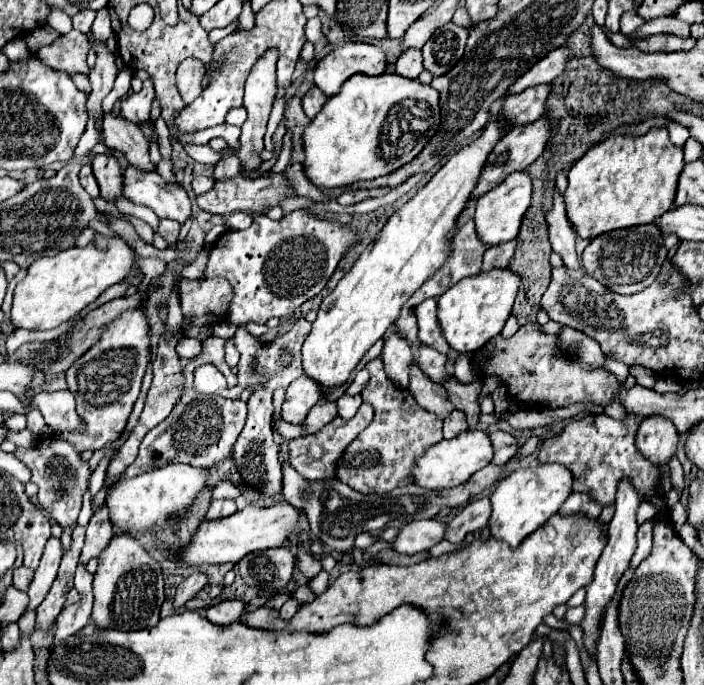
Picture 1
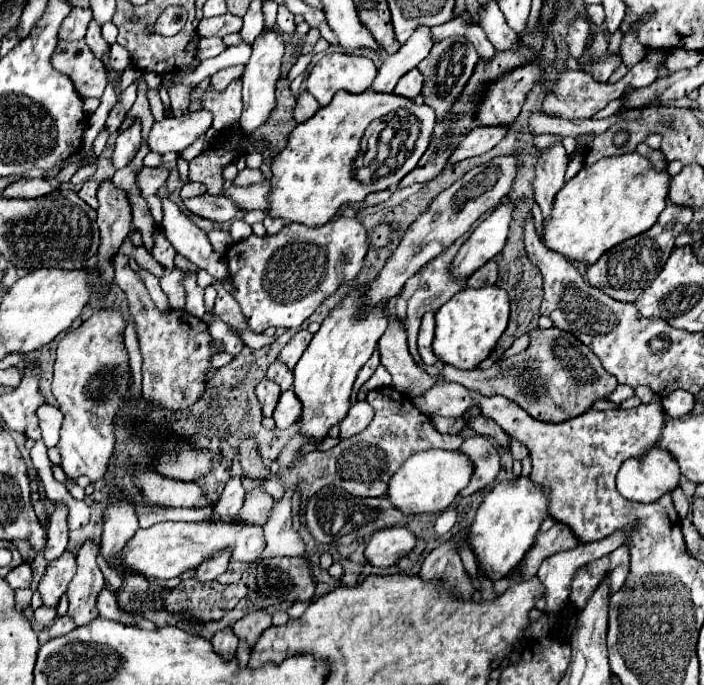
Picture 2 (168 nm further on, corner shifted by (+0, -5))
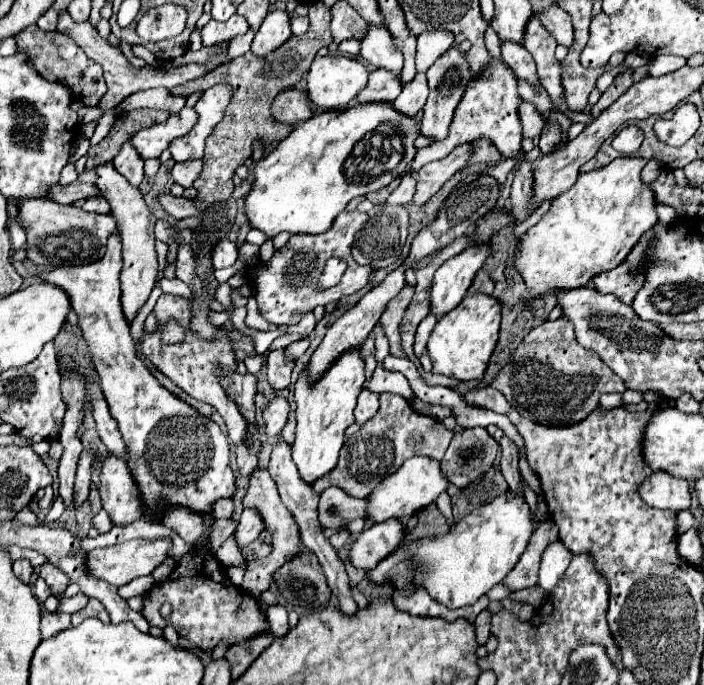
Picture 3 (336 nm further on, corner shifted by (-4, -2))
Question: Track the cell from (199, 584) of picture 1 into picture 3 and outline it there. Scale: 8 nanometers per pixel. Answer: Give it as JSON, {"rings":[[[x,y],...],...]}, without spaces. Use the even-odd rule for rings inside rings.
{"rings":[[[248,508],[248,510],[242,512],[240,524],[238,524],[236,532],[234,532],[234,538],[236,538],[240,548],[244,548],[250,542],[254,542],[260,536],[260,532],[264,530],[264,520],[262,520],[260,512],[254,512],[254,510],[256,508]]]}

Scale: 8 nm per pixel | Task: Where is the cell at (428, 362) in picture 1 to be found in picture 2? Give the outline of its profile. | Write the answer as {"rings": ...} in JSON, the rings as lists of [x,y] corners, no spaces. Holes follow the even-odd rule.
{"rings":[[[550,327],[536,329],[530,333],[530,337],[530,347],[520,355],[506,359],[502,365],[492,365],[488,371],[460,371],[456,367],[444,365],[440,371],[440,379],[460,383],[470,391],[480,391],[480,395],[502,395],[526,409],[528,415],[532,415],[534,419],[548,423],[574,419],[588,411],[594,401],[608,399],[616,389],[616,377],[604,371],[600,359],[596,359],[592,349],[580,343],[574,335]]]}

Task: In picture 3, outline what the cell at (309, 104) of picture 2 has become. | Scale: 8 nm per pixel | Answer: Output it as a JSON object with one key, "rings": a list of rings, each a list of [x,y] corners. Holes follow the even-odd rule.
{"rings":[[[290,88],[280,92],[280,96],[276,96],[270,112],[274,120],[280,120],[284,124],[298,124],[312,118],[312,112],[308,106],[310,106],[310,100],[306,92]]]}

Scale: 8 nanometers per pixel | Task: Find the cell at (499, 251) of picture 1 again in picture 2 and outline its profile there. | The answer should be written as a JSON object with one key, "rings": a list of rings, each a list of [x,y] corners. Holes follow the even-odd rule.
{"rings":[[[492,259],[484,263],[478,271],[468,277],[468,287],[484,287],[484,285],[494,285],[498,279],[498,263]]]}

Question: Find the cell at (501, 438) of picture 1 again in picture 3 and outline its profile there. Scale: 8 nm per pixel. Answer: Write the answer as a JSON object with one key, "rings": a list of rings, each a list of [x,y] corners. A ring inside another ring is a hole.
{"rings":[[[464,428],[454,434],[440,466],[452,484],[466,488],[492,466],[496,452],[498,442],[484,428]]]}

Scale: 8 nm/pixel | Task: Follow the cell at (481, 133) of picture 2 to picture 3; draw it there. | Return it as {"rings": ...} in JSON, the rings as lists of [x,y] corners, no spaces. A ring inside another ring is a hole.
{"rings":[[[460,144],[456,146],[446,158],[436,160],[426,164],[424,168],[418,170],[418,184],[416,184],[416,194],[412,204],[424,206],[440,188],[446,180],[450,180],[472,156],[472,146],[470,144]]]}

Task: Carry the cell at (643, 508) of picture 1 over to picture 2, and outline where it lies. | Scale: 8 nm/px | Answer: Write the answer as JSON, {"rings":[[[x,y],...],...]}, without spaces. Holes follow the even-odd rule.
{"rings":[[[634,528],[616,531],[608,539],[584,543],[582,547],[548,557],[538,569],[540,581],[546,587],[546,609],[562,611],[570,601],[568,593],[570,593],[570,583],[574,573],[586,563],[612,553],[616,547],[622,547],[632,530]]]}

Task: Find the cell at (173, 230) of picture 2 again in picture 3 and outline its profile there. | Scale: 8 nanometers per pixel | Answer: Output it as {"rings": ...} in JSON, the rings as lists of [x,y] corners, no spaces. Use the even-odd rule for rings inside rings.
{"rings":[[[220,240],[220,244],[216,246],[216,252],[212,256],[212,262],[214,262],[214,270],[220,270],[220,268],[228,268],[236,262],[238,258],[238,248],[236,244],[232,244],[230,240]]]}

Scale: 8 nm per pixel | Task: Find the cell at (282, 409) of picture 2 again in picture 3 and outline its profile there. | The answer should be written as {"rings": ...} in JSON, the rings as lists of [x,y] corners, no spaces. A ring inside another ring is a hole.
{"rings":[[[282,396],[272,398],[272,400],[268,402],[268,406],[262,410],[264,432],[266,432],[268,436],[280,434],[280,430],[282,430],[284,424],[286,424],[288,412],[290,412],[290,402],[288,402],[286,398],[282,398]]]}

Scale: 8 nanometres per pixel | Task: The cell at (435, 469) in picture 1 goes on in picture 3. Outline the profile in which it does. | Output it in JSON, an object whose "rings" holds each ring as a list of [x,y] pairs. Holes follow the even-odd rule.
{"rings":[[[412,456],[408,458],[396,474],[384,478],[378,488],[372,490],[372,494],[366,498],[368,504],[368,518],[370,522],[384,522],[388,518],[404,518],[416,514],[420,508],[426,508],[432,504],[438,494],[442,494],[448,488],[446,476],[440,472],[440,466],[436,460],[426,456]]]}

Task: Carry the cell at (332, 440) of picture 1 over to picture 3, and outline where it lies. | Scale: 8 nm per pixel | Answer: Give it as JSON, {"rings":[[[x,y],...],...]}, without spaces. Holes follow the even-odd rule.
{"rings":[[[364,388],[358,396],[358,406],[356,406],[356,422],[358,424],[364,424],[370,416],[374,416],[380,408],[380,402],[378,402],[378,394],[376,392],[370,392],[368,388]]]}

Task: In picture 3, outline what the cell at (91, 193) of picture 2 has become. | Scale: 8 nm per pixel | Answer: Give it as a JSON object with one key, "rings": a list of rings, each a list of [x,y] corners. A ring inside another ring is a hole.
{"rings":[[[88,198],[82,206],[86,212],[96,212],[96,214],[110,214],[110,204],[106,198]]]}

